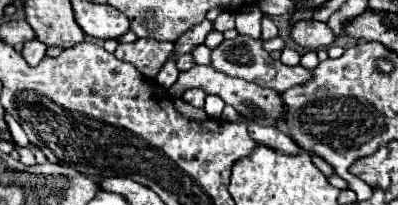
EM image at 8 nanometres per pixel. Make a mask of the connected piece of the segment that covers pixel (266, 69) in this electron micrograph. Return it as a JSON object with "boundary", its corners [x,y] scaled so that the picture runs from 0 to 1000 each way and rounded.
{"boundary":[[[595,171],[590,190],[565,190],[550,229],[530,239],[530,317],[545,346],[565,356],[565,366],[606,376],[606,385],[646,405],[656,424],[691,434],[696,454],[711,454],[711,444],[721,444],[736,415],[756,415],[756,405],[766,405],[781,376],[776,337],[766,337],[756,317],[721,327],[706,298],[686,298],[681,268],[661,239],[661,200],[656,190],[636,190],[636,180],[616,180],[616,171]]]}

